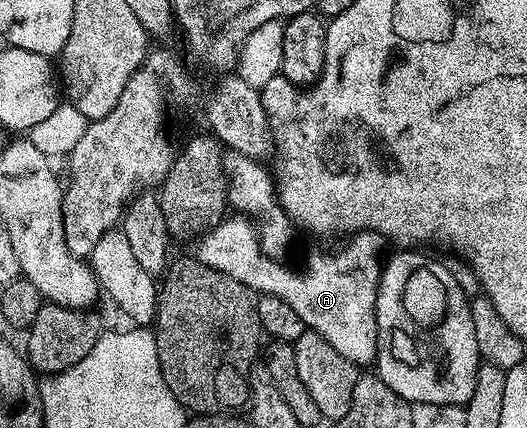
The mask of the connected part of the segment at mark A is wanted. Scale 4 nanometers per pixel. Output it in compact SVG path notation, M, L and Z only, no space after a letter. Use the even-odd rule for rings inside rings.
M246 214L229 215L220 218L198 236L199 248L193 251L194 258L233 277L233 281L241 281L241 285L259 295L281 297L281 301L286 301L297 312L297 317L301 317L304 328L325 337L341 357L356 367L363 369L366 363L367 366L374 364L377 349L375 298L381 264L385 259L383 235L376 231L357 231L347 241L351 243L336 251L313 252L307 259L303 276L301 272L286 267L283 261L263 252L256 224Z

